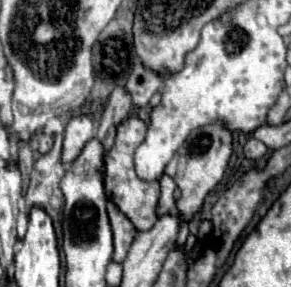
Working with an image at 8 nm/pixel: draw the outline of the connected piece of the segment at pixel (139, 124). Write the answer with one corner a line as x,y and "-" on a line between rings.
136,116
128,118
126,122
122,122
122,126
118,126
118,138
116,138
110,154
104,156
104,162
106,162
104,192
130,218
130,222
134,224
136,230
150,230
150,226
154,226
154,222
158,220
158,216
156,216
156,202
160,196
158,180
142,182
134,172
134,150
142,144
144,136
146,136
146,124

